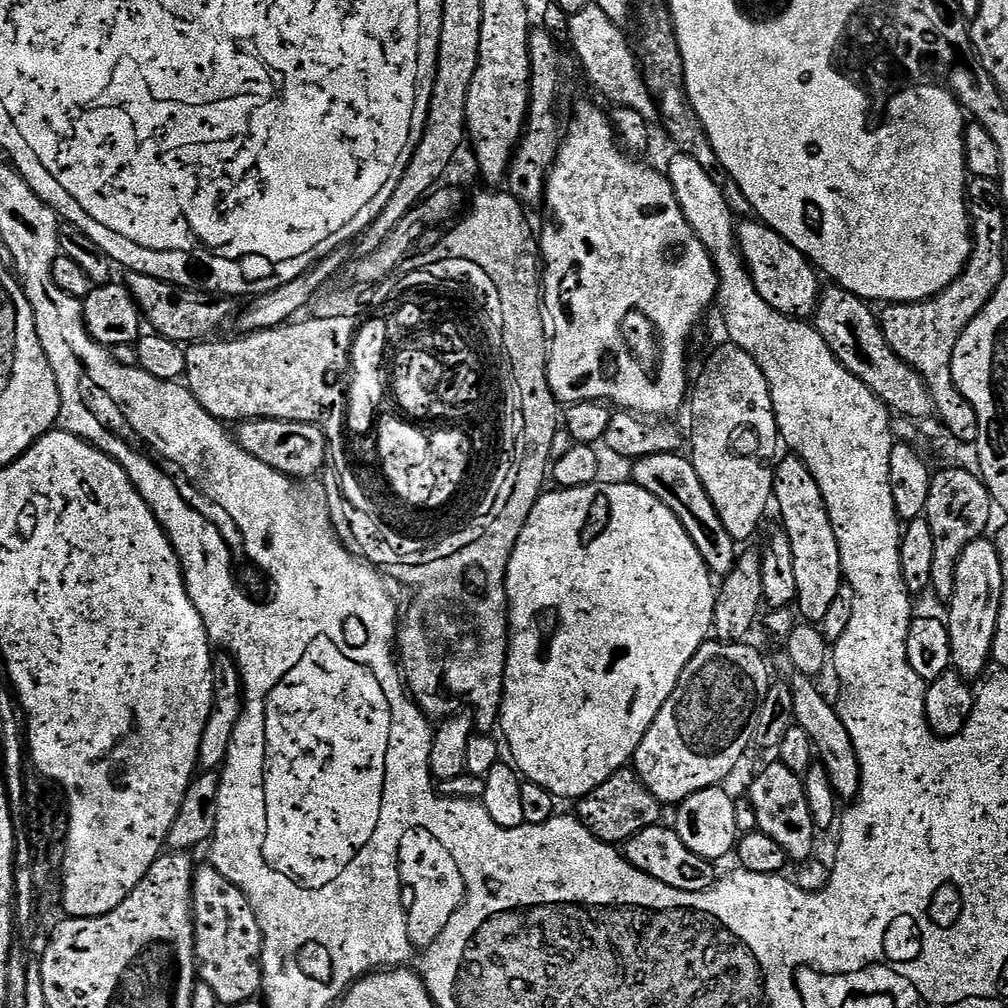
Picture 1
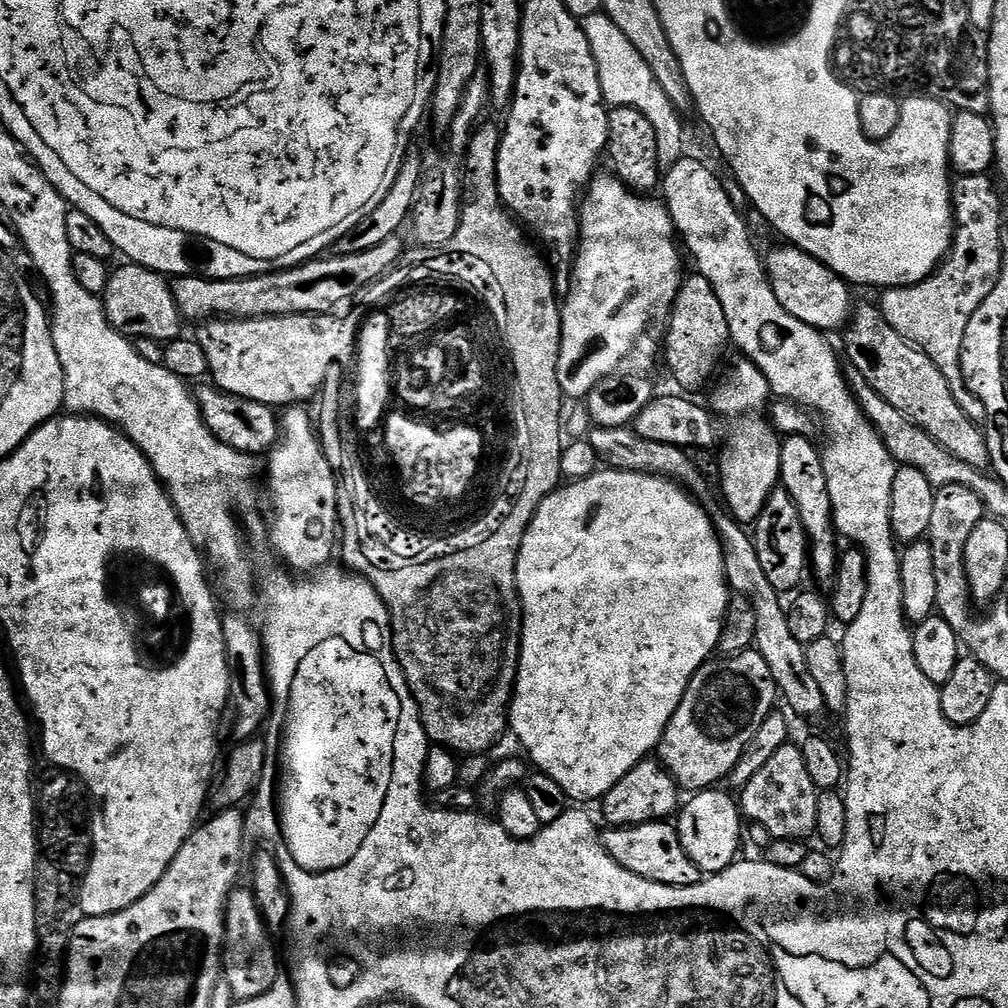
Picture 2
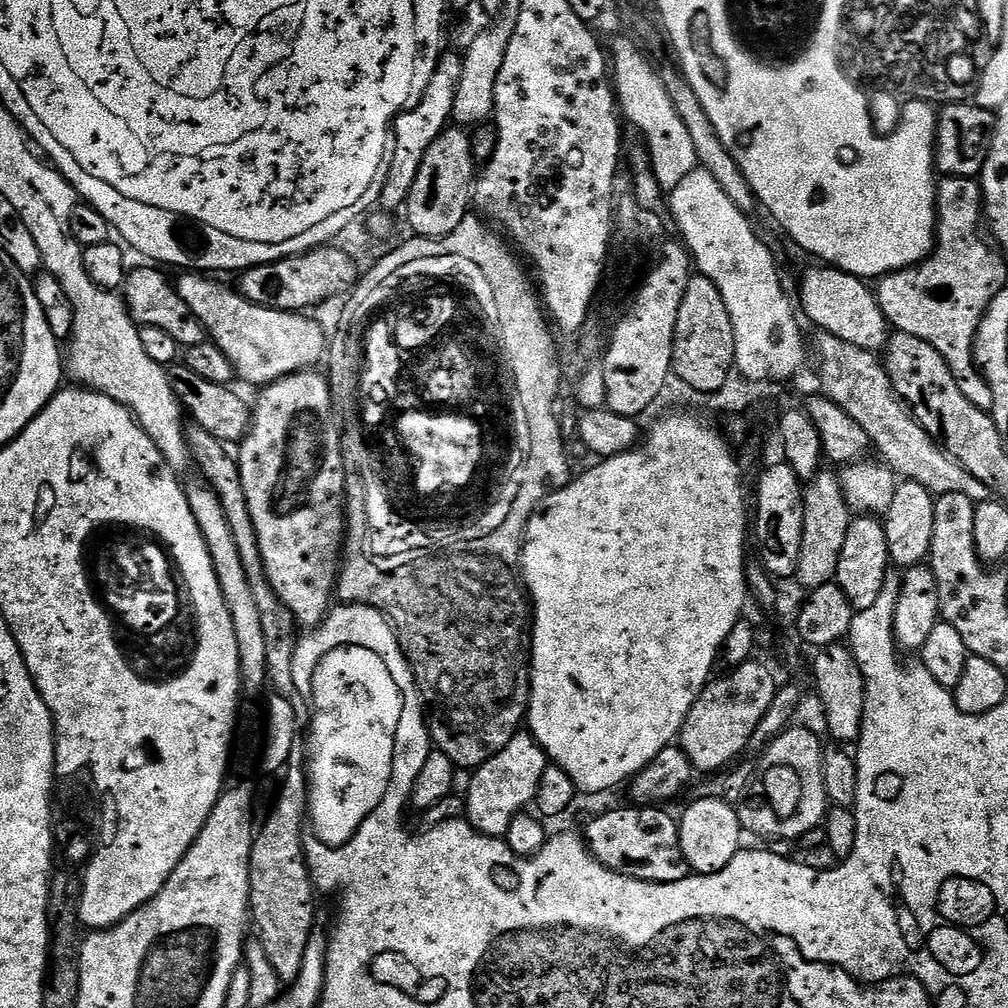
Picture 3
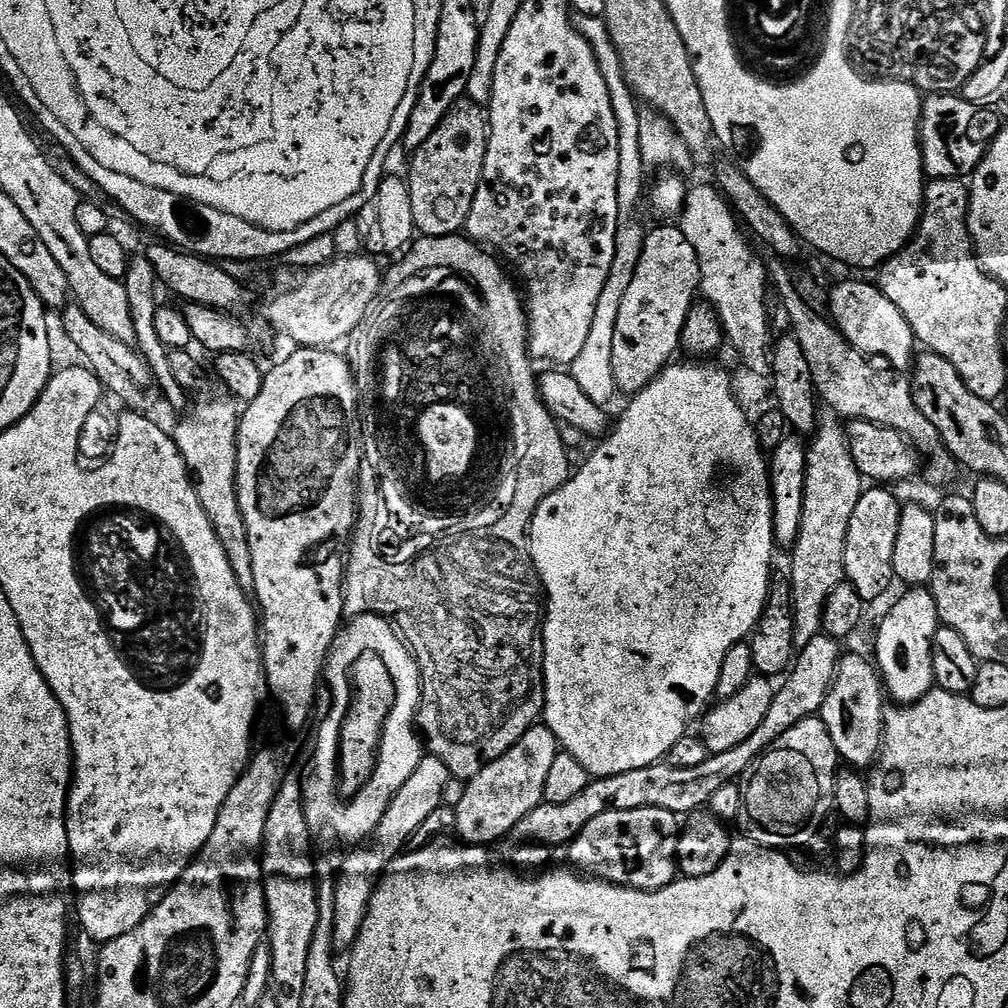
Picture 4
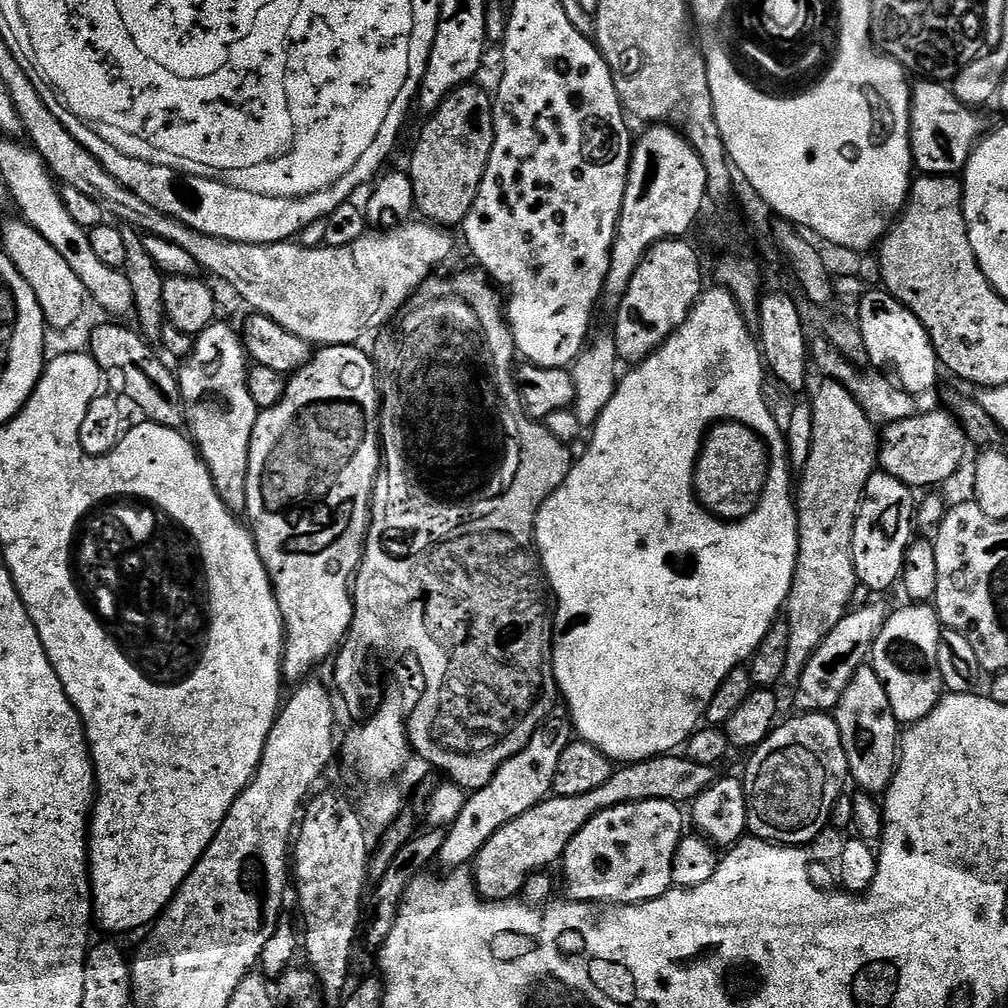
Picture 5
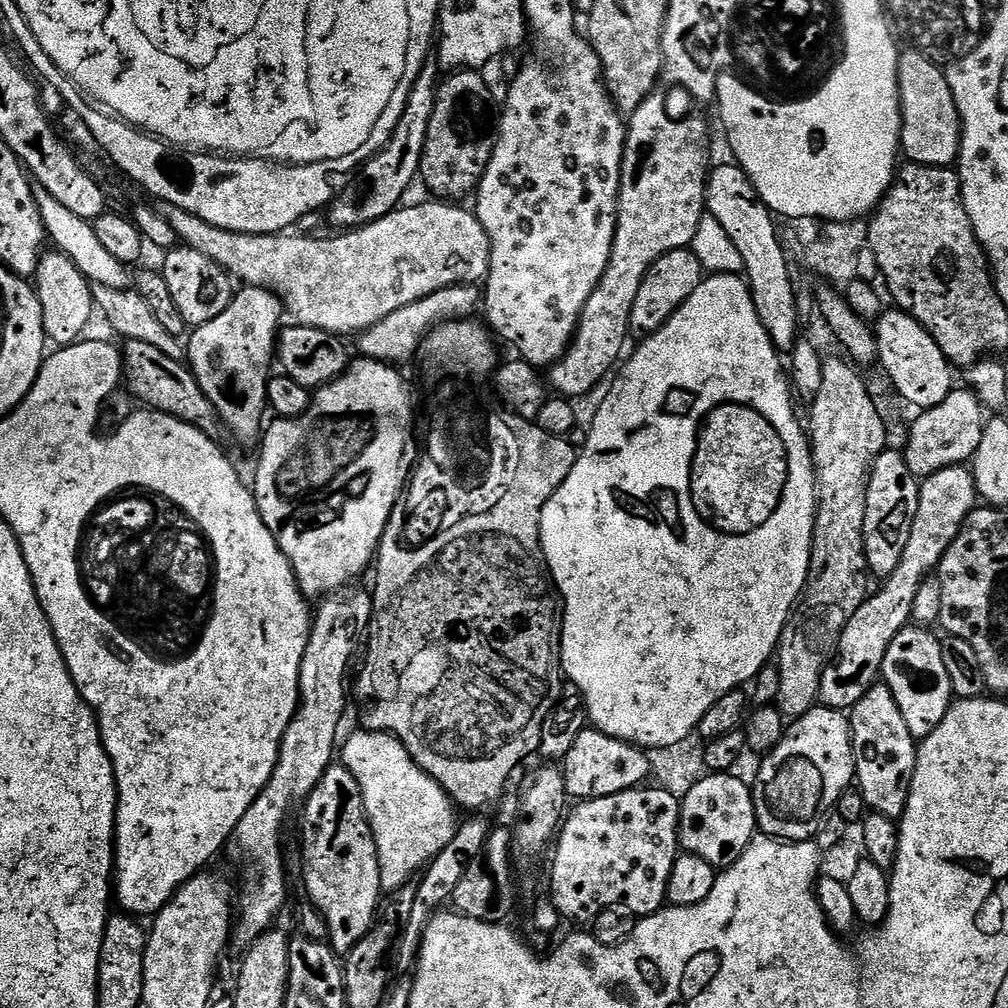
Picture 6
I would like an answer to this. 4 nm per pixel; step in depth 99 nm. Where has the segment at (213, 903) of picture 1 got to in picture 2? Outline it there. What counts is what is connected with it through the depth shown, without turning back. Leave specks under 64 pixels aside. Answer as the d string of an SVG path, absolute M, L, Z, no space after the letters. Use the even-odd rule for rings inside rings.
M233 887L224 903L224 951L222 953L222 980L230 986L236 1001L258 998L266 994L281 975L276 952L272 949L270 929L261 914L251 887Z

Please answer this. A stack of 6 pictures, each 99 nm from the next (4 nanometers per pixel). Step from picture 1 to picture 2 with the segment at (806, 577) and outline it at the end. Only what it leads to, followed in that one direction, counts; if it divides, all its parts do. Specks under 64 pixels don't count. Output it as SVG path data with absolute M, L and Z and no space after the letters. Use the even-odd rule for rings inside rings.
M806 436L787 437L780 445L780 484L790 494L794 506L798 506L798 518L802 518L804 532L808 536L808 558L810 561L811 575L816 575L822 583L831 585L836 579L841 553L836 552L836 540L838 533L836 525L832 522L832 503L830 502L830 490L826 486L826 470L824 469L824 457L819 447L815 448L813 441Z

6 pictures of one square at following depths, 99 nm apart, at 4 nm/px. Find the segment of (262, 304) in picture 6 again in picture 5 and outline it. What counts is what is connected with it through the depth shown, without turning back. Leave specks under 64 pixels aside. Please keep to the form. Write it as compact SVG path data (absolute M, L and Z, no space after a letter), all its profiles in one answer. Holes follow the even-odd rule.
M211 323L195 337L193 352L179 366L183 415L190 439L206 462L224 505L231 512L247 513L246 474L250 474L250 438L254 434L258 409L250 394L250 357L241 333L228 324Z

